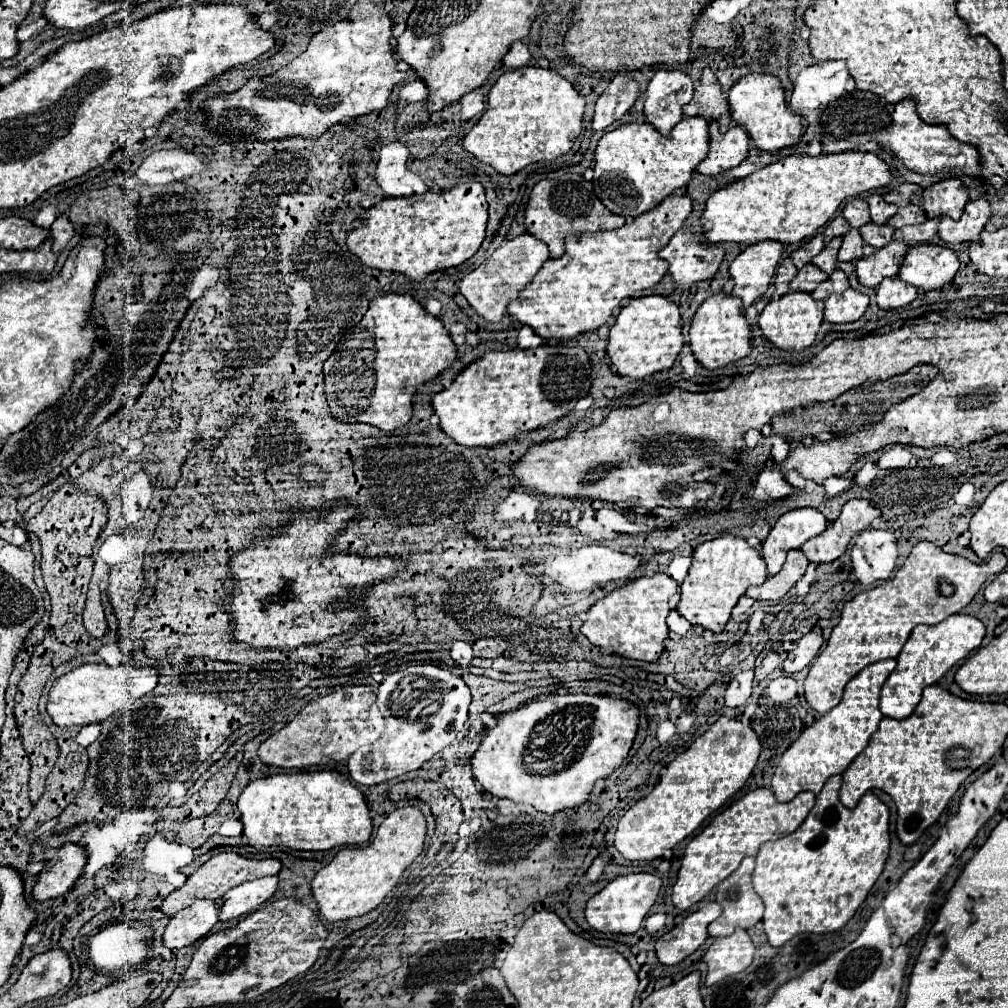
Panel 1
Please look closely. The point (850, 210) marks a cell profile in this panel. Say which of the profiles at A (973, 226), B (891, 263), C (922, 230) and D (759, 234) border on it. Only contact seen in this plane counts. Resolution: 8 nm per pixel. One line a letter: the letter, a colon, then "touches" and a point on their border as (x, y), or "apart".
A: apart
B: apart
C: apart
D: touches (851, 198)

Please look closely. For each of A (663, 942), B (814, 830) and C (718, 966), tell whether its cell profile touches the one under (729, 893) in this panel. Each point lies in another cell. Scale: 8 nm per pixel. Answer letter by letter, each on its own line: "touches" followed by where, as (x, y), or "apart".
A: touches (716, 917)
B: touches (757, 892)
C: touches (730, 934)

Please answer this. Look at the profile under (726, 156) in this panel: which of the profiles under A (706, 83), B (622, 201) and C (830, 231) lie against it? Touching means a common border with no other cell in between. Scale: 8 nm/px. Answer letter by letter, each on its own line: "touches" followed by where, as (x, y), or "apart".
A: touches (719, 126)
B: touches (709, 146)
C: apart

